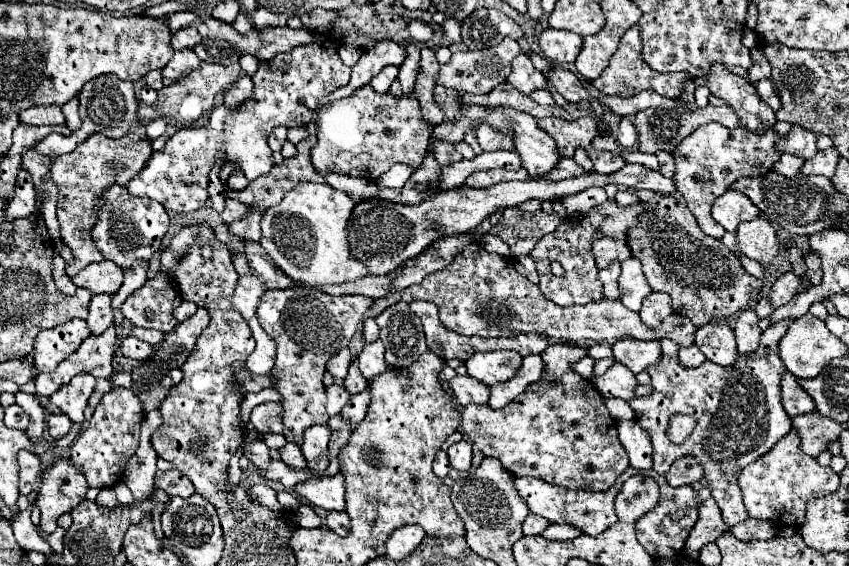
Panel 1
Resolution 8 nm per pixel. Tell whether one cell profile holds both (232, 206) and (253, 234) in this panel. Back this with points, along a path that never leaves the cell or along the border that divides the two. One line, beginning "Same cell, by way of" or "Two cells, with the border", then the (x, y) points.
Two cells, with the border (229, 224), (233, 224), (233, 222), (237, 220), (242, 220), (242, 217), (249, 216), (249, 206)

